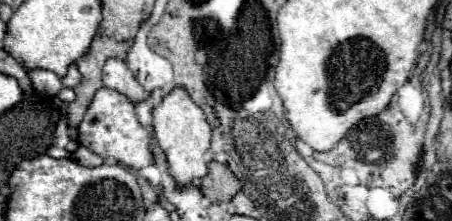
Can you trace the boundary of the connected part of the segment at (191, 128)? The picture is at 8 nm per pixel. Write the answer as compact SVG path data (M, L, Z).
M182 87L172 89L168 95L162 97L162 101L152 109L154 117L154 137L158 139L158 145L168 157L168 171L176 179L176 183L188 185L196 183L200 177L206 175L206 159L204 153L210 149L210 137L212 127L204 115L204 111L190 99L188 91Z

